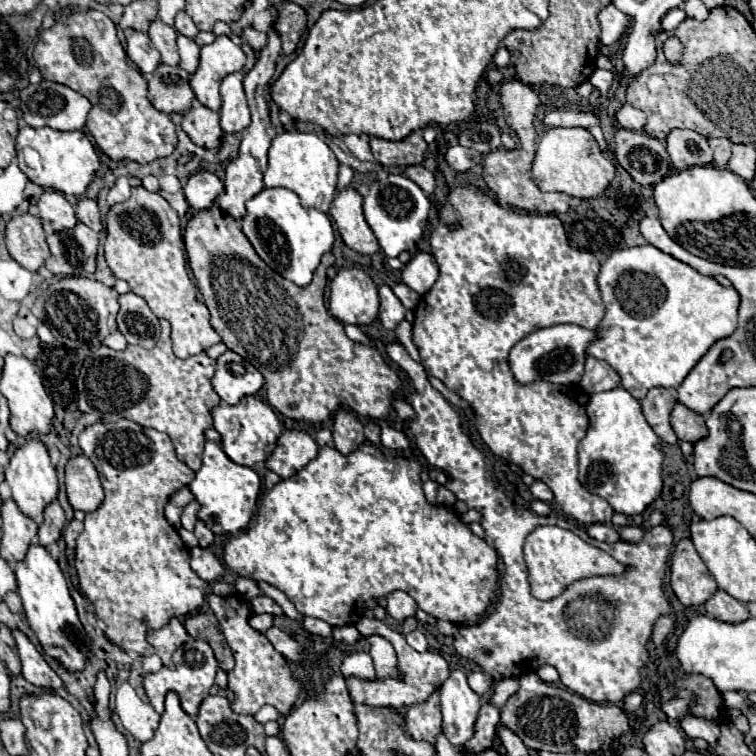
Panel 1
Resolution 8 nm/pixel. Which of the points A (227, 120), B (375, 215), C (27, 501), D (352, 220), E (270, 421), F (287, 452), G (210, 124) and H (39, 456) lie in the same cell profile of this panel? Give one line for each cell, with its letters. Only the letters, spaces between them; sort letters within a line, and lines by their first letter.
A
B
C H
D
E
F
G

